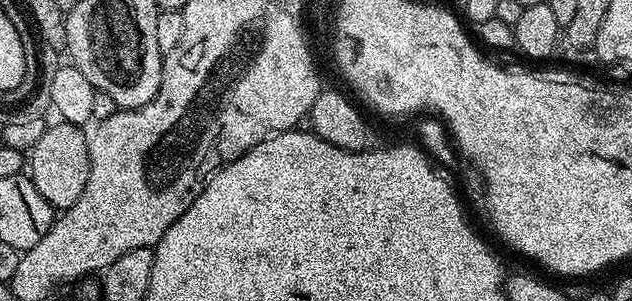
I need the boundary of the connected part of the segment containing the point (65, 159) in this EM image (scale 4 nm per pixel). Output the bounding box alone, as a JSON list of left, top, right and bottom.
[29,122,89,210]

